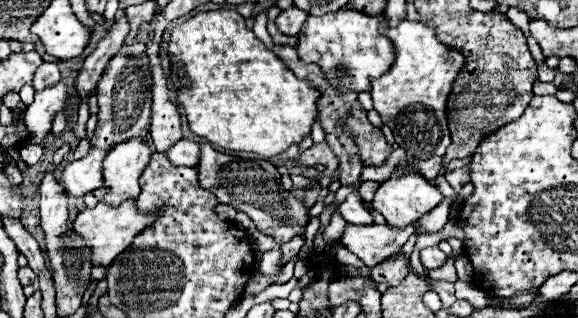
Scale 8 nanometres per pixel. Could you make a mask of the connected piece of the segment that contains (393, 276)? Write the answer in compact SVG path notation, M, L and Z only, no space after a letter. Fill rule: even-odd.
M403 252L395 254L395 258L387 258L381 264L377 264L375 268L369 268L369 278L375 282L389 282L391 286L401 284L405 280L405 276L409 274L407 264L409 258L403 256Z

